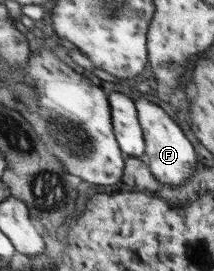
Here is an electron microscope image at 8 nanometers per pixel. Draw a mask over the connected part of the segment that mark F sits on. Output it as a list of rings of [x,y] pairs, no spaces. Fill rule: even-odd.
[[[136,98],[134,104],[138,104],[138,121],[145,135],[144,158],[150,168],[149,171],[160,184],[180,184],[194,172],[192,168],[196,168],[196,153],[192,150],[190,142],[184,138],[174,120],[162,112],[162,108],[150,104],[144,98]]]

